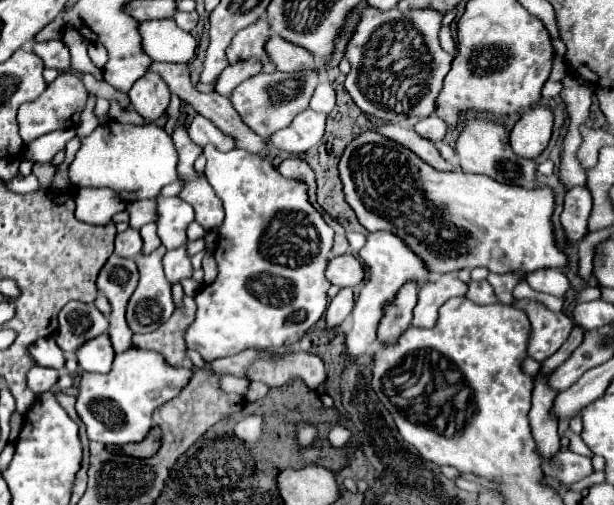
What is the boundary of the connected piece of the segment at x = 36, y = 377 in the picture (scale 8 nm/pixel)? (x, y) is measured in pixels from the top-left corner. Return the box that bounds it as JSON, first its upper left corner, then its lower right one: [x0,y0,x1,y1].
[28,366,58,394]

